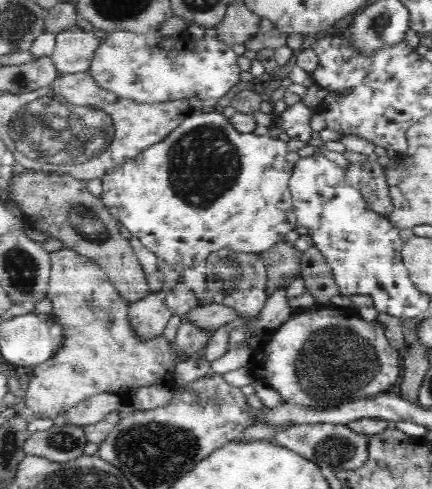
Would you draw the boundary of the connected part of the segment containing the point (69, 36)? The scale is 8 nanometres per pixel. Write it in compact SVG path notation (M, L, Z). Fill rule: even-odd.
M82 25L56 34L56 46L50 57L60 75L89 70L93 52L101 42L93 33L93 29Z

